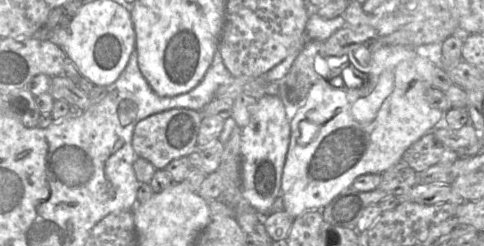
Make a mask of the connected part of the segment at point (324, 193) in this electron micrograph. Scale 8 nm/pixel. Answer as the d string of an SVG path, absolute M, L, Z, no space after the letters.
M397 44L384 45L373 52L368 63L360 63L353 50L348 52L348 57L351 65L353 65L358 71L365 75L364 85L358 89L336 88L332 86L327 80L319 79L311 86L303 103L301 105L297 105L294 116L290 121L290 142L282 172L281 196L283 198L284 211L286 211L293 218L296 218L302 213L310 210L321 211L322 208L325 207L342 190L350 187L354 180L360 175L382 174L390 167L401 162L404 152L414 142L419 140L423 135L431 132L440 124L443 124L445 112L430 106L426 99L426 91L428 86L430 86L428 85L428 81L430 80L434 63L428 59L428 57L420 56L414 47Z

